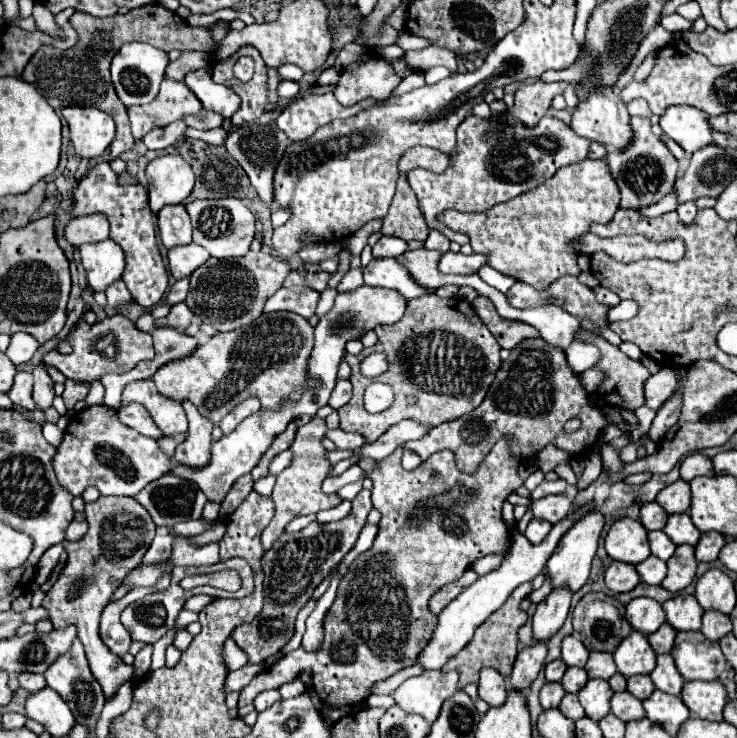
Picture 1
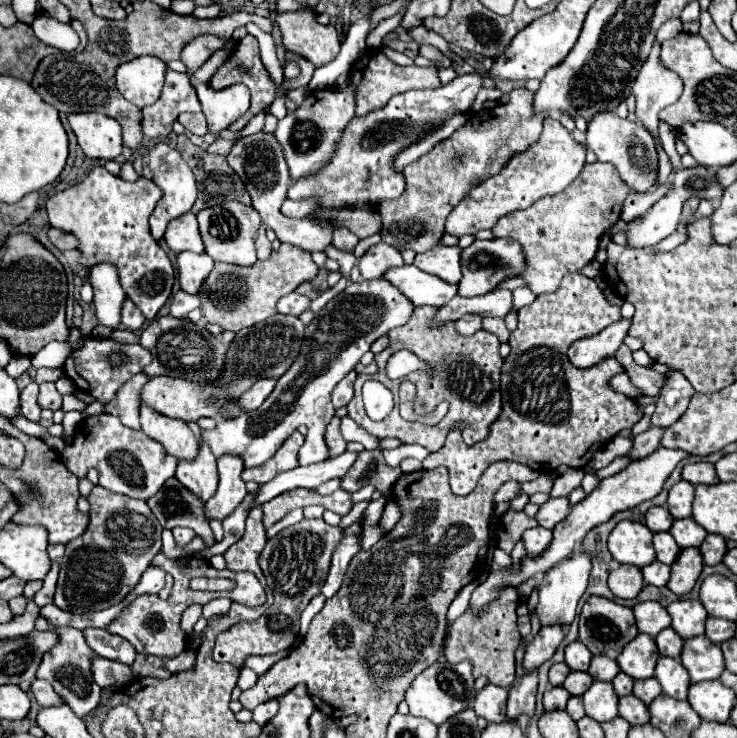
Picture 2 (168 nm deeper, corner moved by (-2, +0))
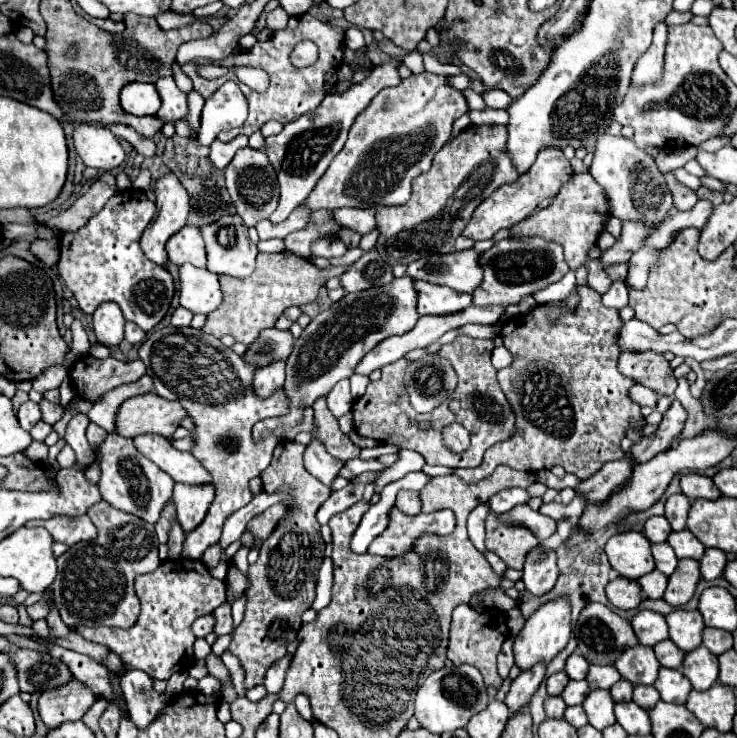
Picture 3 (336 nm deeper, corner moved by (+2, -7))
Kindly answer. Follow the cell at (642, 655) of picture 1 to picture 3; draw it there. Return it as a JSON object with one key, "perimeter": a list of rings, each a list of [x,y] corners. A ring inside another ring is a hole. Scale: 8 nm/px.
{"perimeter":[[[636,645],[620,655],[616,669],[632,685],[652,685],[658,677],[660,663],[656,661],[652,647]]]}

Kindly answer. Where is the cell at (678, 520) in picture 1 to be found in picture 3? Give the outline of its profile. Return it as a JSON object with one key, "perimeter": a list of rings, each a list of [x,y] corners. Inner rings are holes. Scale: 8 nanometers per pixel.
{"perimeter":[[[672,531],[668,537],[668,543],[672,545],[674,553],[682,559],[682,557],[690,557],[690,559],[700,559],[704,555],[704,545],[688,531]]]}

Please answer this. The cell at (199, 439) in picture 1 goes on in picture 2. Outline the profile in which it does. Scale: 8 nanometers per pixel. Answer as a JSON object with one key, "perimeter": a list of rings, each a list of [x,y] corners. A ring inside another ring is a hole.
{"perimeter":[[[202,446],[196,460],[180,462],[176,468],[176,478],[184,488],[188,488],[196,498],[208,502],[218,486],[218,472],[216,472],[216,458],[212,456],[208,446]]]}

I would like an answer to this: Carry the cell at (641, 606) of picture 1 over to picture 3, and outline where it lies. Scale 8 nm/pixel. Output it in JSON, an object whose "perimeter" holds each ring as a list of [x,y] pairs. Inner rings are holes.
{"perimeter":[[[640,611],[632,619],[634,633],[642,645],[654,647],[654,643],[660,643],[668,637],[668,625],[664,615],[656,611]]]}

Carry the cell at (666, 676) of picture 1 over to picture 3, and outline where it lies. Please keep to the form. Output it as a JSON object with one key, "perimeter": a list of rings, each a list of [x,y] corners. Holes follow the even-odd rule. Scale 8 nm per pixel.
{"perimeter":[[[660,667],[654,687],[658,689],[662,701],[678,703],[678,705],[684,705],[688,699],[688,693],[692,691],[690,681],[682,675],[680,669],[666,669],[666,667]]]}

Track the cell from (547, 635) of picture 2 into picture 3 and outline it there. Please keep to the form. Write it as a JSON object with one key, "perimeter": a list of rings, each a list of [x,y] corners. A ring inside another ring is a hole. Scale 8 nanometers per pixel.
{"perimeter":[[[540,661],[540,663],[536,663],[532,669],[522,671],[522,673],[512,681],[512,687],[510,687],[510,691],[508,691],[506,699],[504,699],[504,703],[508,705],[508,709],[510,709],[512,713],[516,713],[516,711],[520,711],[520,709],[524,709],[524,707],[528,705],[530,697],[532,697],[534,691],[538,689],[538,685],[540,685],[540,681],[544,679],[544,675],[546,675],[546,665]]]}

